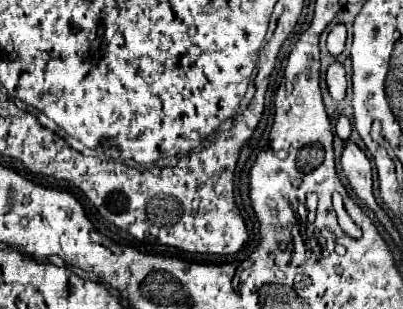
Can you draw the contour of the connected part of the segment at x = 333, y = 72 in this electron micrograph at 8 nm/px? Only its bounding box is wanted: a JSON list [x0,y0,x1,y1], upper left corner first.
[326,59,346,99]

